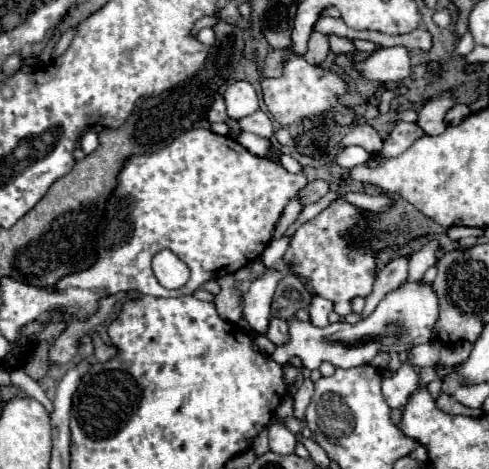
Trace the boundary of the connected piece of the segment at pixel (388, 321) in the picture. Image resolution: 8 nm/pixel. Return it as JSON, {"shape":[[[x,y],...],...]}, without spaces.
{"shape":[[[406,280],[380,300],[378,308],[370,314],[370,318],[358,324],[336,322],[318,328],[310,322],[292,320],[288,324],[288,340],[274,348],[272,358],[278,364],[288,364],[292,358],[298,358],[308,370],[316,370],[322,362],[330,362],[336,368],[354,368],[370,364],[378,352],[410,352],[414,346],[430,342],[438,318],[440,298],[432,284],[426,284],[422,280]]]}

